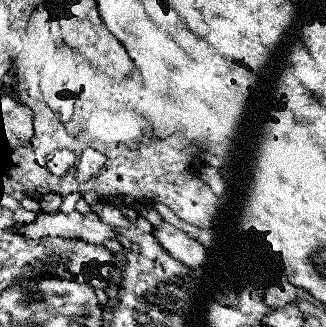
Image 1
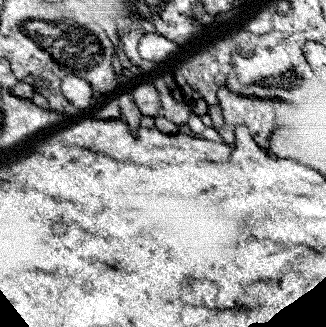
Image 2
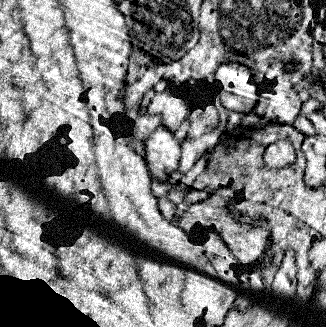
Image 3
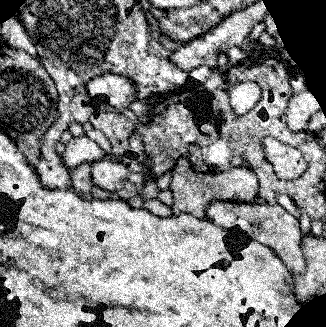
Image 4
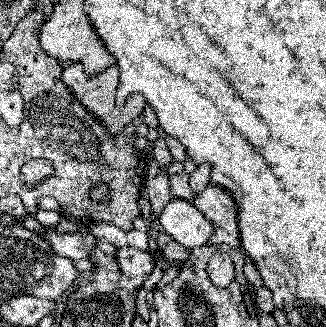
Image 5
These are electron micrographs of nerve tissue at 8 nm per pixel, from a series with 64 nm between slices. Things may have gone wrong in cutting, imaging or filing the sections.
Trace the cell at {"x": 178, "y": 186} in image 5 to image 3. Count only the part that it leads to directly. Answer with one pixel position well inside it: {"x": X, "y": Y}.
{"x": 161, "y": 155}

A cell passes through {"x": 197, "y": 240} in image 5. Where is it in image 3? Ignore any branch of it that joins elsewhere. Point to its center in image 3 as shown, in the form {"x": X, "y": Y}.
{"x": 173, "y": 108}

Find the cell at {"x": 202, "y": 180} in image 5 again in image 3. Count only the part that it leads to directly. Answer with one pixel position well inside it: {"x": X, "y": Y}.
{"x": 144, "y": 125}

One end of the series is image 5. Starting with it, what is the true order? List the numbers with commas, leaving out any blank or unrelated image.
5, 2, 1, 4, 3

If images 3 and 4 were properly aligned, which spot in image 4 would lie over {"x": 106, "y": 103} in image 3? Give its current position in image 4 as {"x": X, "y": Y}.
{"x": 42, "y": 192}

